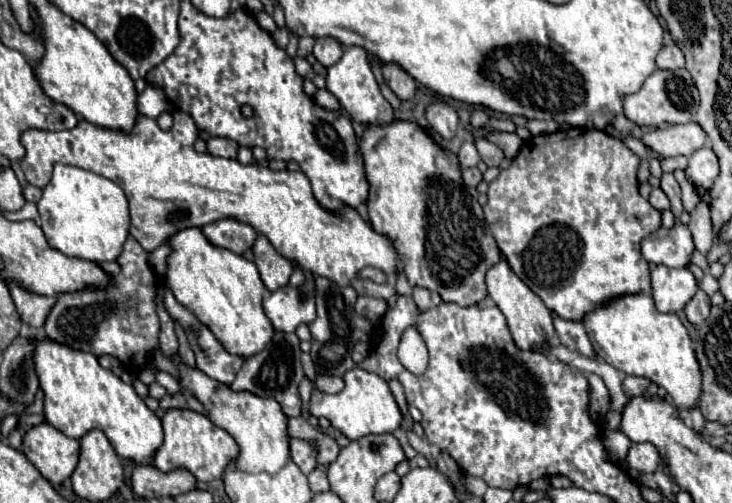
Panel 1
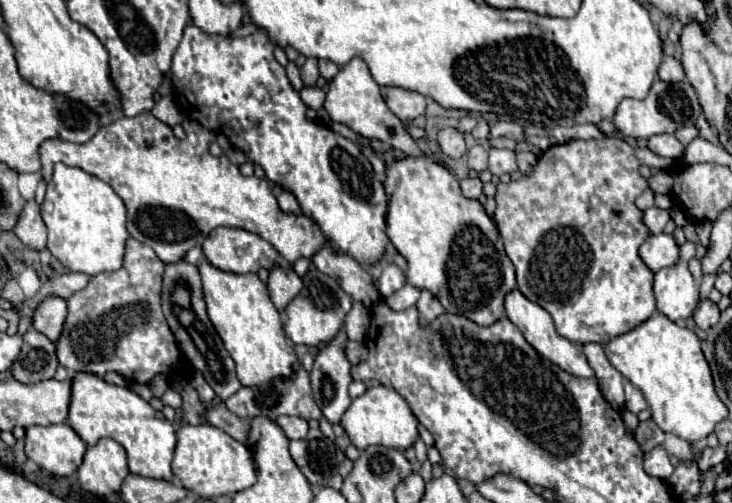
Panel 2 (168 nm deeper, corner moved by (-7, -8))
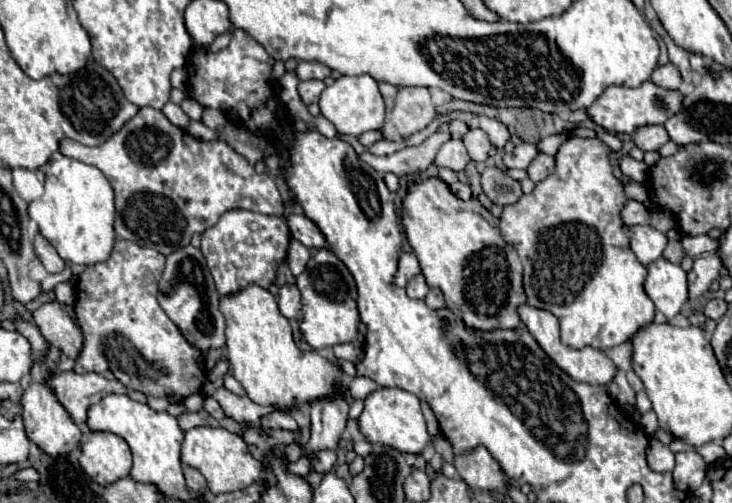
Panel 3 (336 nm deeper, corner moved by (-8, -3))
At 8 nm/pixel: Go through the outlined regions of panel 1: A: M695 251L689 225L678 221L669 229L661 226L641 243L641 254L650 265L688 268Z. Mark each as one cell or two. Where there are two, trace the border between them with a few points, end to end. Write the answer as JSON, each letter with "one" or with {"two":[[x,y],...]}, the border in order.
{"A":"one"}

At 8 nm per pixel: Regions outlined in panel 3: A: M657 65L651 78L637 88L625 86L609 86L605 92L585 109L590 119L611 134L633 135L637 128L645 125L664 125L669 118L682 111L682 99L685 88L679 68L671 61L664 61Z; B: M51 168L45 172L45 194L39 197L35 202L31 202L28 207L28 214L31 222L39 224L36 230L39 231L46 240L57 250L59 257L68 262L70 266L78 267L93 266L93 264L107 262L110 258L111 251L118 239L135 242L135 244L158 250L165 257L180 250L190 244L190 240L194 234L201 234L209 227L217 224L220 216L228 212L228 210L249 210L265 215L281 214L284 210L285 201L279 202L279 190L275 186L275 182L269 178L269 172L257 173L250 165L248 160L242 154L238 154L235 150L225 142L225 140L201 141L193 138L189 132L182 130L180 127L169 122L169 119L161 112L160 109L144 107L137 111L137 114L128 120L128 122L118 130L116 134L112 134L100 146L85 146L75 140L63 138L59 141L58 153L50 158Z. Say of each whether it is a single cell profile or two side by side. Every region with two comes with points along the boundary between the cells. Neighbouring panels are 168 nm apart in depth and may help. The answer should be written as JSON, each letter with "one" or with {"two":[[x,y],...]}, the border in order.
{"A":{"two":[[650,78],[653,82],[666,89],[682,90]]},"B":{"two":[[58,153],[94,165],[109,181],[116,212],[114,231],[118,238]]}}

